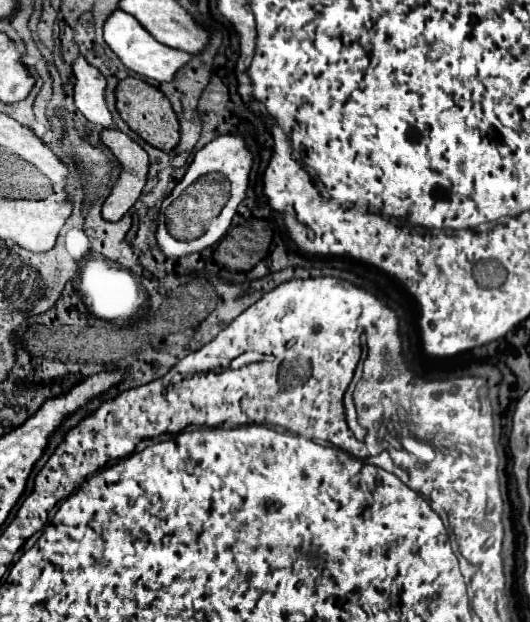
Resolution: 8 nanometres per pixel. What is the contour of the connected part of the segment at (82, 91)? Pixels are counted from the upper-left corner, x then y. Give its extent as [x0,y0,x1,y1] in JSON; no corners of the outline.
[73,56,115,128]

